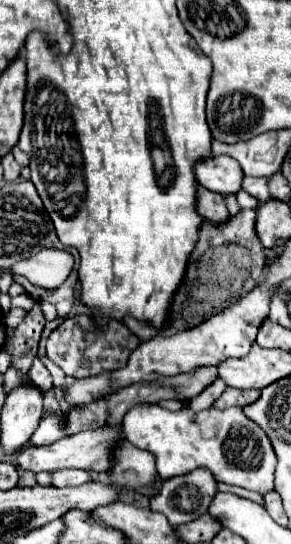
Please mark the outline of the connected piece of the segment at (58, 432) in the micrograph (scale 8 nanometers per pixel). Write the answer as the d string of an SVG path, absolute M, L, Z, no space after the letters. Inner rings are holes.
M48 415L44 419L40 419L40 425L36 429L36 433L30 437L32 445L50 445L58 439L66 437L64 433L64 417L56 417L56 415Z

